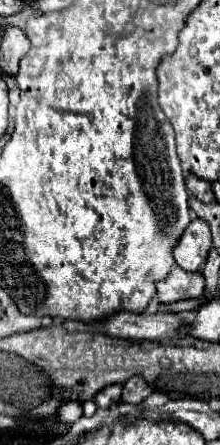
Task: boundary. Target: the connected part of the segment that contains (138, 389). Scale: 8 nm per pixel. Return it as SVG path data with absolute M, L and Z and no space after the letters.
M132 377L124 383L122 401L126 403L142 403L148 395L152 395L154 389L144 381L144 377Z

